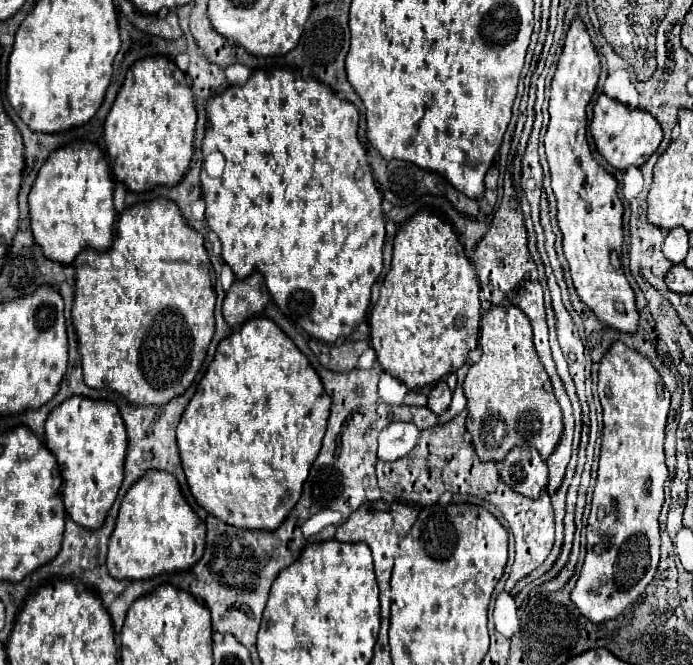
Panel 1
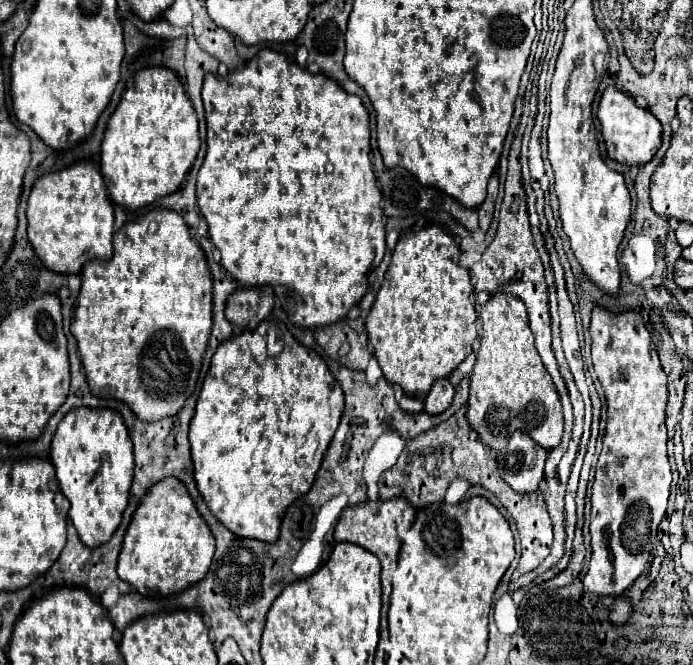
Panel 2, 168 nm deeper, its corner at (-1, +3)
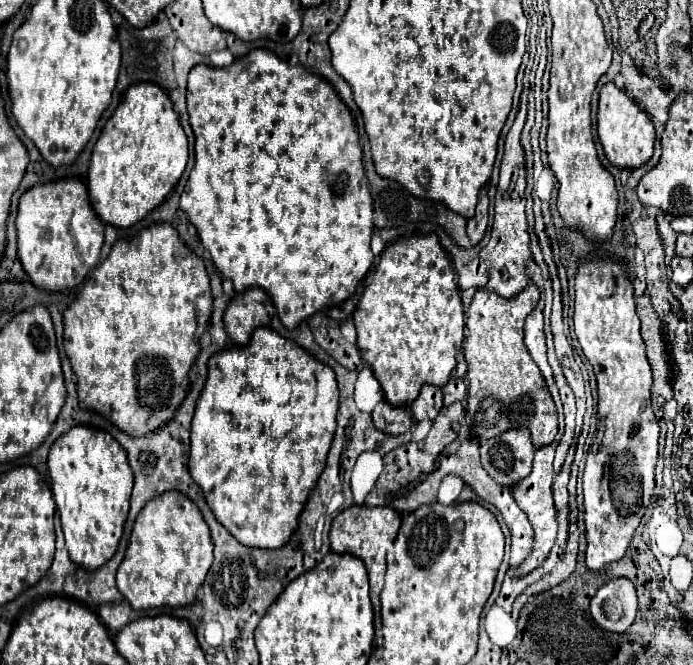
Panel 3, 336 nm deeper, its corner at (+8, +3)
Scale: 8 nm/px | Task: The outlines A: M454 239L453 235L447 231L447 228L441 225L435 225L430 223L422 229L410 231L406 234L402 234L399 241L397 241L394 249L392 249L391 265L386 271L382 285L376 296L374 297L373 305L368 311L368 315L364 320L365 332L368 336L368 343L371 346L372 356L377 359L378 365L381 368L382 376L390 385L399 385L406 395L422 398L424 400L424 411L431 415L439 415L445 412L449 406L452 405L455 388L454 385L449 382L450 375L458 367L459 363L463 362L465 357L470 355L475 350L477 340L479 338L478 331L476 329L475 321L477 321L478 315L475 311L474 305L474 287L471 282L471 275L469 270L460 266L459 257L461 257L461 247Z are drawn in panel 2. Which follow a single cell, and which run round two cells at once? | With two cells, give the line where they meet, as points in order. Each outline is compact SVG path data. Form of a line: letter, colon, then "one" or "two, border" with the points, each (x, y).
A: two, border (447, 378), (437, 378), (423, 398)

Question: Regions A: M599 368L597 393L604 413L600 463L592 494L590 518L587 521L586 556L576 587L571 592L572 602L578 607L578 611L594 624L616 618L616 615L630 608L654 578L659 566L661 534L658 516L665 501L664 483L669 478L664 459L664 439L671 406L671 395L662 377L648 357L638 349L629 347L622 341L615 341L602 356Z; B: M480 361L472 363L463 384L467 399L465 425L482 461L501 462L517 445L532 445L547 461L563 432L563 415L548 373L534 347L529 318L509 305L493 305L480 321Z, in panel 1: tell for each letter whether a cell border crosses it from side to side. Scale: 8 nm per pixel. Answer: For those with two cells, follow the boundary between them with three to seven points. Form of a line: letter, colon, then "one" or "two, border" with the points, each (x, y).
A: one
B: one

